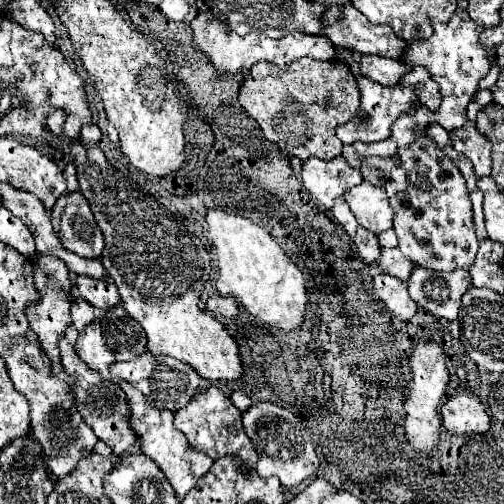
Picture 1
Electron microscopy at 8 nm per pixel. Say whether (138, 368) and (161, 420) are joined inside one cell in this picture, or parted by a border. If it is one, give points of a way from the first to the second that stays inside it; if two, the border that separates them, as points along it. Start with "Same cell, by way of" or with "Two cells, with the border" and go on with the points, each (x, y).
Two cells, with the border (115, 380), (120, 379), (129, 382), (132, 386), (143, 392), (148, 402), (158, 406), (158, 408), (174, 412)

